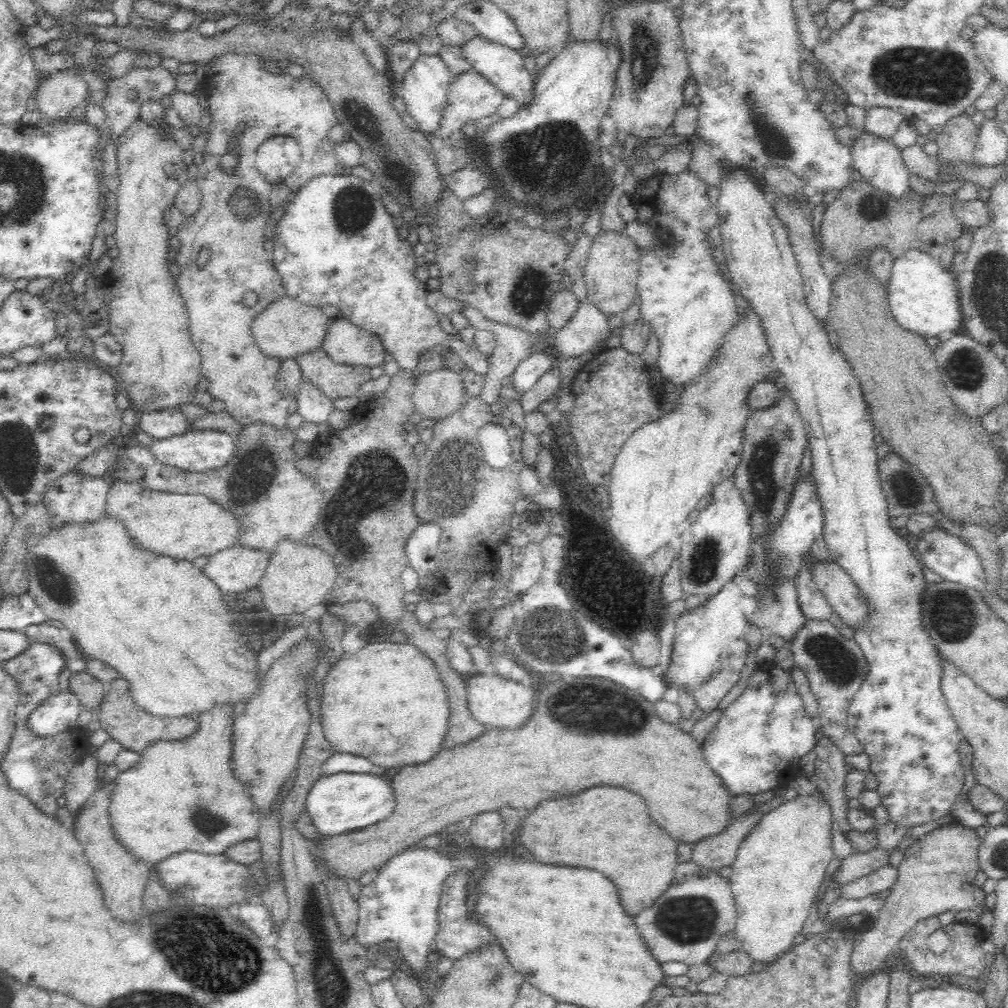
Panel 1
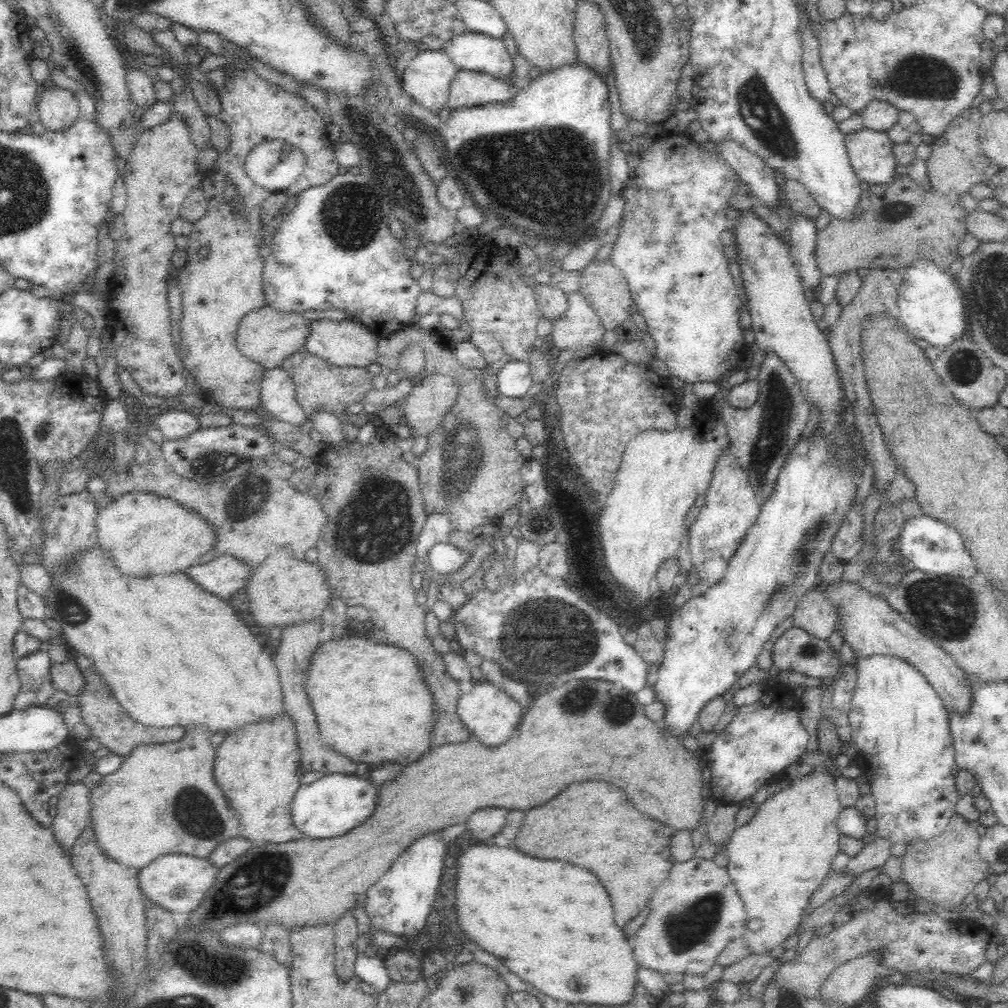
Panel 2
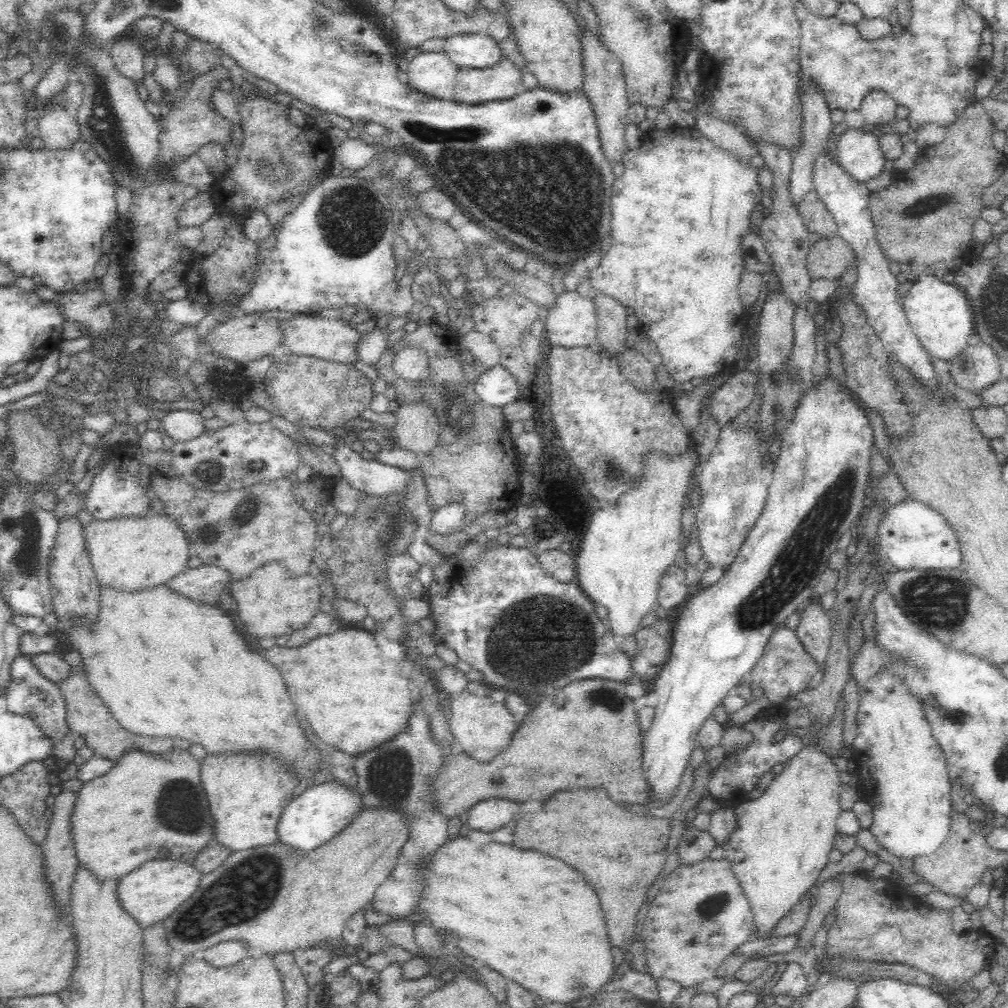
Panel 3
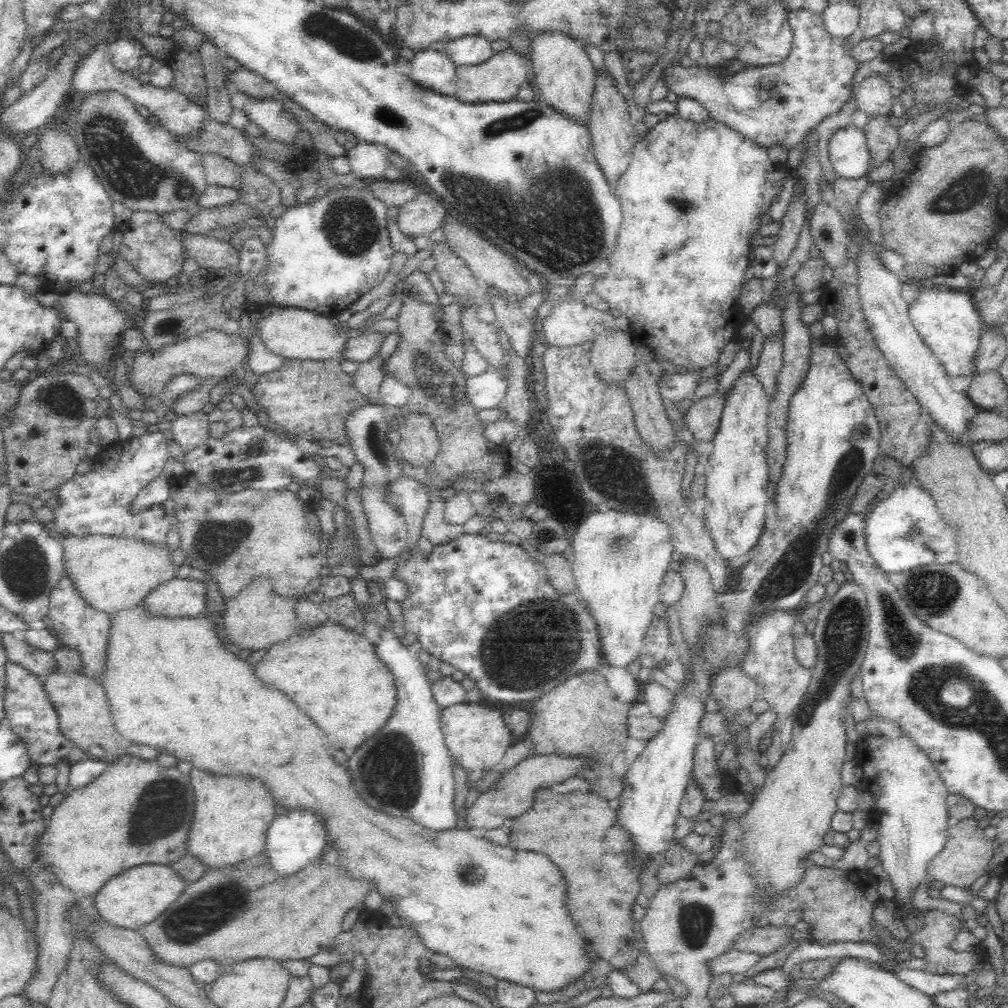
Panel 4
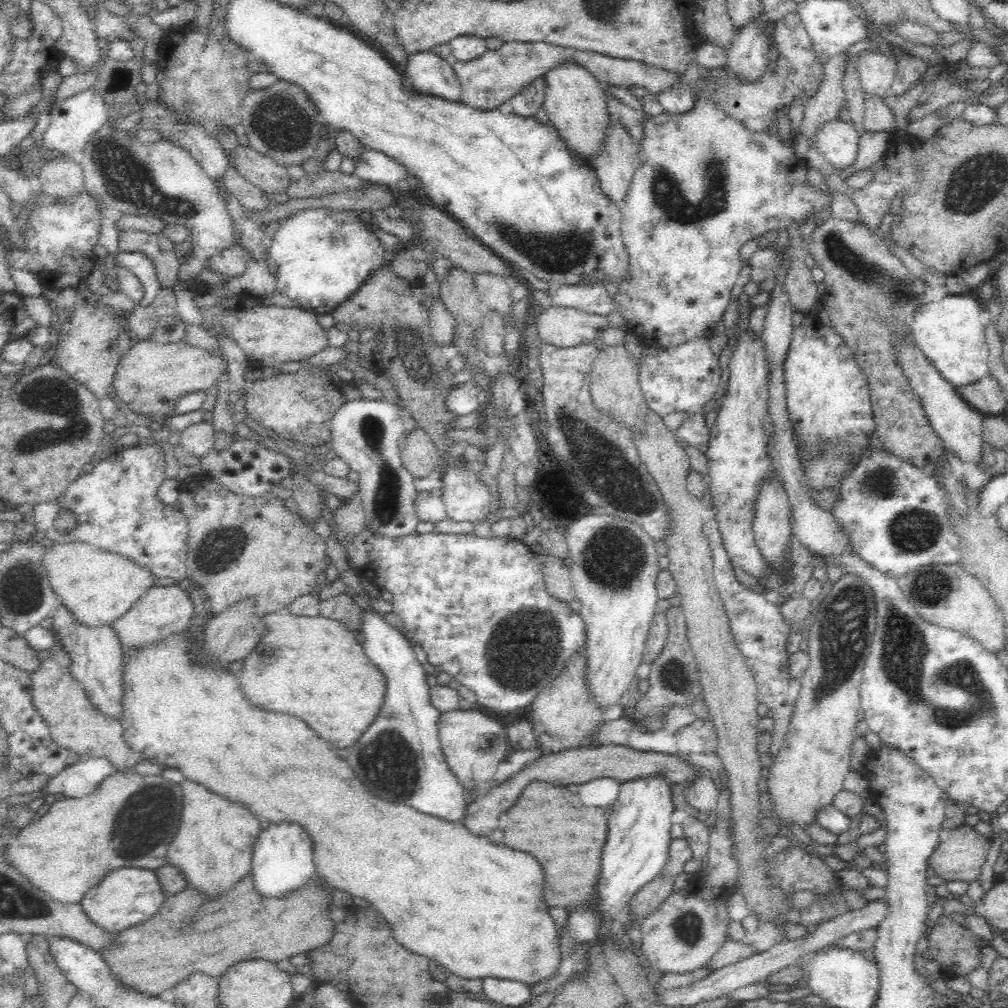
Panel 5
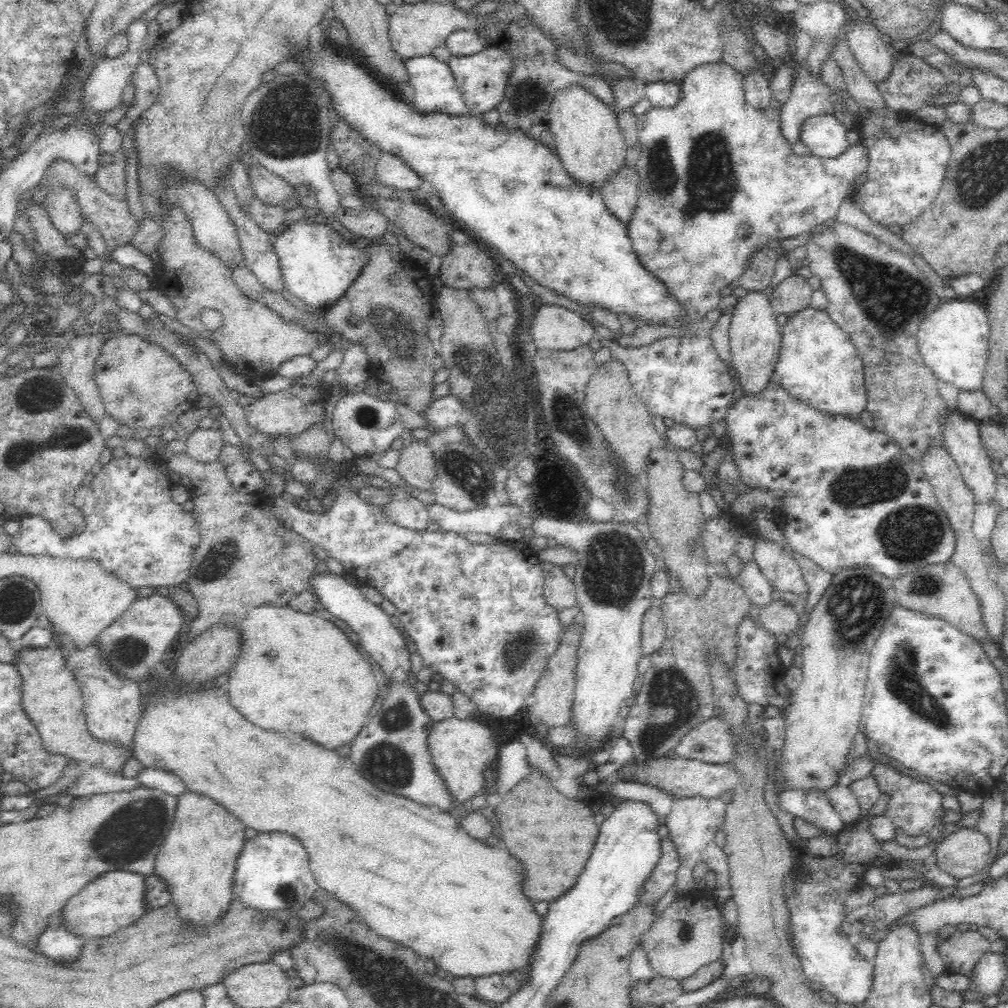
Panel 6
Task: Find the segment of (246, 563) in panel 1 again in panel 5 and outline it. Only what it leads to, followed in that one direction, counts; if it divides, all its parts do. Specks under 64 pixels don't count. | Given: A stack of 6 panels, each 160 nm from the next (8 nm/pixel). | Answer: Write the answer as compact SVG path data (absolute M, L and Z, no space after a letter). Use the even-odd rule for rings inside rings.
M181 583L172 586L154 586L112 626L118 632L118 639L121 640L123 651L128 650L128 648L140 648L146 644L156 644L166 635L184 631L184 628L190 624L192 614L194 614L194 604Z

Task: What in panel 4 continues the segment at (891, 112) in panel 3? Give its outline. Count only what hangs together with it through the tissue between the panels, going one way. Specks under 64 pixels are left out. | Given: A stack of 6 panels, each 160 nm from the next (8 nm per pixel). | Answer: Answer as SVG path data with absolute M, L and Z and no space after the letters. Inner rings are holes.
M875 74L864 78L855 88L857 110L866 114L869 119L887 118L894 106L894 98L889 84L881 75Z

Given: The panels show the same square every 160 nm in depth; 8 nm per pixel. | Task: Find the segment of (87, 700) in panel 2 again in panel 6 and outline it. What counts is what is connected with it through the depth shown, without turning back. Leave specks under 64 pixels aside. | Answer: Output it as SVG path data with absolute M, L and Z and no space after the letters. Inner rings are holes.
M54 644L42 649L21 650L19 662L14 666L22 675L22 706L24 711L30 716L32 723L42 735L42 745L56 754L64 754L74 763L85 766L88 764L100 763L106 765L112 773L121 773L124 764L133 756L133 749L124 747L122 743L118 743L116 739L100 739L88 729L87 719L84 712L84 699L81 690L77 685L76 679L65 666L66 654L60 652L60 644Z

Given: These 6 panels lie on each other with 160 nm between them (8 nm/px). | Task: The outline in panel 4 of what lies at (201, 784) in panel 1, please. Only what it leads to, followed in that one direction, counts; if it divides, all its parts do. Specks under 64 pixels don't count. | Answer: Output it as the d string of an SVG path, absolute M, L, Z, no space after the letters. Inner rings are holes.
M124 755L54 808L46 834L40 838L39 865L51 866L56 877L76 894L96 893L120 872L144 864L172 865L188 852L188 838L196 816L196 795L190 774L176 766L165 768L156 761Z

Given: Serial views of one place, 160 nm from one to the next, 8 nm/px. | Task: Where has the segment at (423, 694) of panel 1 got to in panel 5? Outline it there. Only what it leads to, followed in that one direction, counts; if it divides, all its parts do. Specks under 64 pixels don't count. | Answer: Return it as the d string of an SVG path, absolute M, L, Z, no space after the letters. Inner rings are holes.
M281 611L266 614L263 620L268 620L271 632L262 638L263 642L245 659L246 668L240 676L240 682L244 682L244 694L248 694L252 702L272 706L274 710L288 710L290 714L304 718L322 738L328 740L332 748L350 748L356 744L366 728L376 720L386 698L386 677L380 667L372 664L365 655L361 636L351 632L343 623L321 615L295 616ZM278 658L280 668L276 666L276 670L272 670L272 662L278 662ZM278 674L280 682L274 680Z

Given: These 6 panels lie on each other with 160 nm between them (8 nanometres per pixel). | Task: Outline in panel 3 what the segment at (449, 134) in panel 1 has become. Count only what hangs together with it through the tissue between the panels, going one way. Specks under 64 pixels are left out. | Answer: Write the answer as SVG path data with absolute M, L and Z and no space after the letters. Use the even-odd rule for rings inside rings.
M503 57L498 64L484 69L459 68L452 99L466 105L507 100L517 94L522 70Z

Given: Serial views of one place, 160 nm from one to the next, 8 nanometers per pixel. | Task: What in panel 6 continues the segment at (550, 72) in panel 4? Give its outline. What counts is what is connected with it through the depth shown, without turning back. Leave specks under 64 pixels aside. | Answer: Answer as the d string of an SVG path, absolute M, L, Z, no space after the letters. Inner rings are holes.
M570 83L558 89L548 110L548 127L554 135L558 156L563 168L579 182L600 188L622 164L627 147L620 135L620 127L614 112L592 94L586 85Z

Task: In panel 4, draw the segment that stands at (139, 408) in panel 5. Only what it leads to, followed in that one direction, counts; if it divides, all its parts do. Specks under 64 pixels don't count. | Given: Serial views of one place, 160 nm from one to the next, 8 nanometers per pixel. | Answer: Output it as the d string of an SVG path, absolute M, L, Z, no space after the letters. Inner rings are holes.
M218 327L212 330L204 330L198 335L178 340L170 345L160 349L143 348L142 353L134 358L132 370L130 373L131 388L138 391L144 397L160 397L162 386L167 380L176 373L194 373L200 378L220 376L226 377L232 373L232 370L239 367L244 358L252 352L250 340L246 336L236 332L228 334L222 332Z

